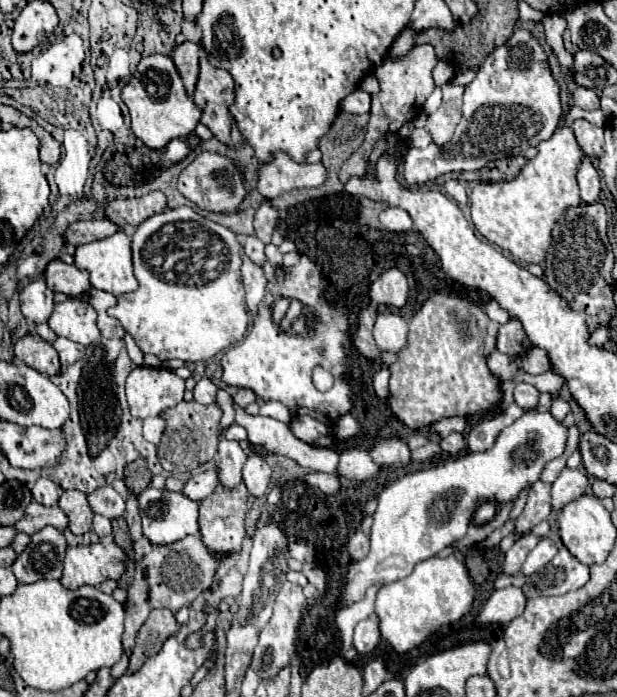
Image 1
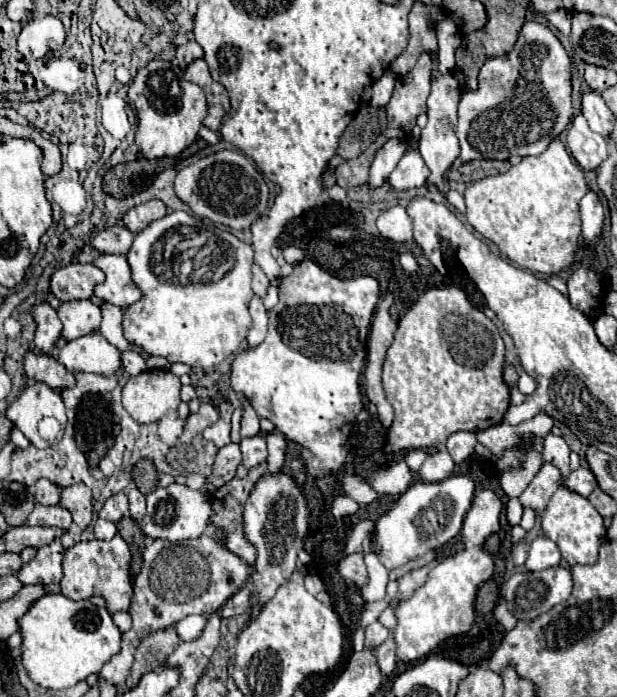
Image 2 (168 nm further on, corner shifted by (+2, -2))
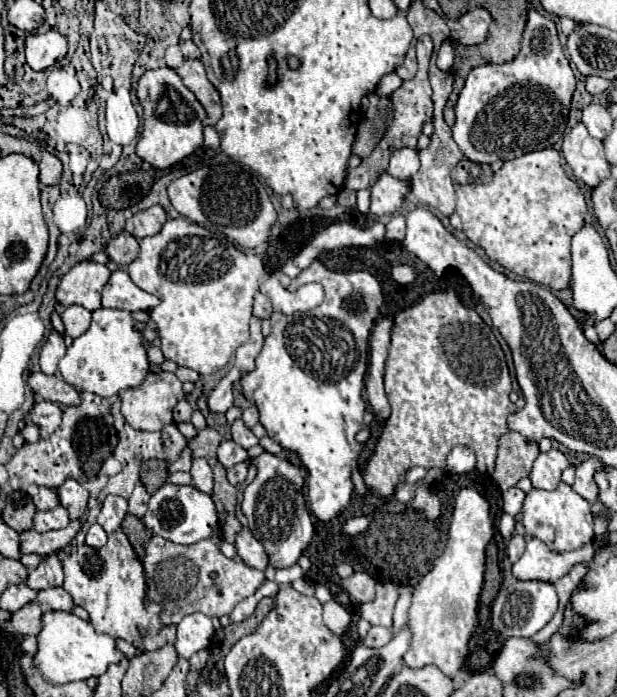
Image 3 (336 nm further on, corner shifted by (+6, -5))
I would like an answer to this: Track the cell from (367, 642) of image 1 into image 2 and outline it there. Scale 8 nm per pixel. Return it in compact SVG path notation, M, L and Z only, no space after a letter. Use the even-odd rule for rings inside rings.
M378 621L366 627L366 639L364 639L364 649L376 649L378 645L382 645L386 641L386 637L390 635L390 631L386 633L386 627L380 625Z

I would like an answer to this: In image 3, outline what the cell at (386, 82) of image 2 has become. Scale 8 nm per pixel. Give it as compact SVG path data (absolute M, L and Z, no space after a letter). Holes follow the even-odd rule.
M392 72L392 74L388 74L388 76L384 76L382 80L380 80L380 84L378 84L378 94L380 96L390 96L398 86L402 84L402 80L400 80L400 76L396 74L396 72Z

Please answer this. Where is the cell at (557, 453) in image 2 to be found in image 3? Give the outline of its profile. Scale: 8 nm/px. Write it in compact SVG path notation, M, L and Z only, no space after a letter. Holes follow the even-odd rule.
M560 484L556 490L530 490L522 506L522 524L526 532L534 538L540 538L554 552L576 550L594 538L594 522L590 512L590 502L576 494L570 486Z

